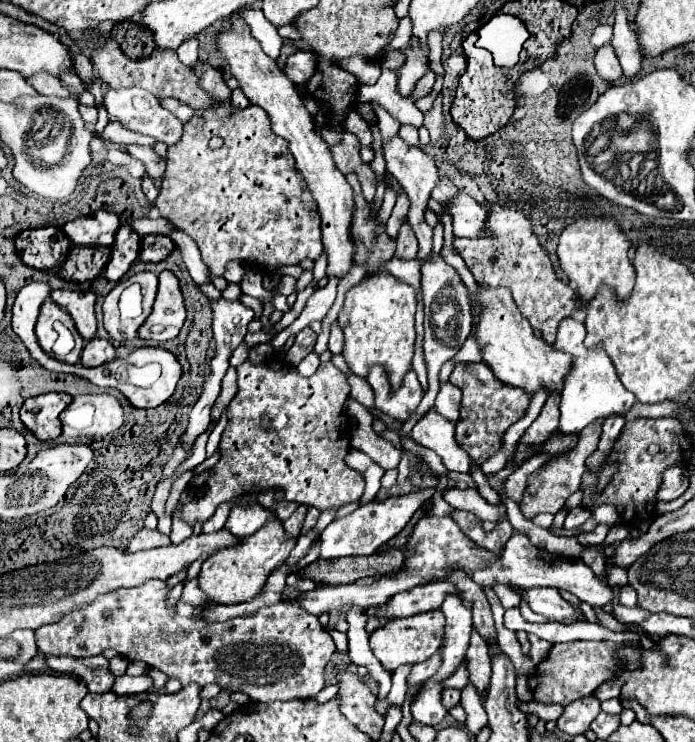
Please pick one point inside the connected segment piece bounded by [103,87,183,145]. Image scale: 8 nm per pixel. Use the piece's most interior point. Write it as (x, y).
(140, 111)

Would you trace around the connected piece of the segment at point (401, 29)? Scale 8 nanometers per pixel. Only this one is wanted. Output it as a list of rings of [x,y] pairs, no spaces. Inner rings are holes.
[[[405,17],[405,19],[399,21],[399,27],[397,27],[397,31],[395,31],[395,37],[383,47],[381,57],[387,55],[387,53],[393,51],[393,49],[403,49],[403,47],[409,43],[409,37],[411,37],[411,19]]]

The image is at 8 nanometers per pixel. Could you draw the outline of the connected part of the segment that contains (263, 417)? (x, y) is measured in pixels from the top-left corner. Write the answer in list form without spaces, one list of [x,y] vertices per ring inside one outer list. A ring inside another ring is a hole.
[[[267,359],[259,365],[245,361],[237,367],[237,385],[239,391],[229,403],[227,427],[221,435],[219,455],[221,459],[211,469],[209,493],[201,501],[191,501],[183,507],[183,519],[193,525],[195,521],[205,523],[223,501],[233,501],[243,493],[259,495],[267,489],[281,489],[287,501],[307,503],[325,509],[339,509],[345,503],[357,501],[363,495],[365,481],[363,475],[345,465],[345,455],[349,451],[349,417],[345,417],[345,401],[349,397],[347,377],[329,361],[321,363],[317,373],[311,377],[301,377],[295,367],[281,363],[279,359]]]

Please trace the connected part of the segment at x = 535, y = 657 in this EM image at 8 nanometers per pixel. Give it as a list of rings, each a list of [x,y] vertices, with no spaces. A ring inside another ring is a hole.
[[[529,635],[529,641],[531,641],[531,661],[535,665],[539,665],[541,661],[547,659],[547,655],[549,655],[549,651],[551,651],[553,645],[547,643],[547,641],[543,641],[543,639],[539,639],[539,637],[535,637],[535,635]]]

